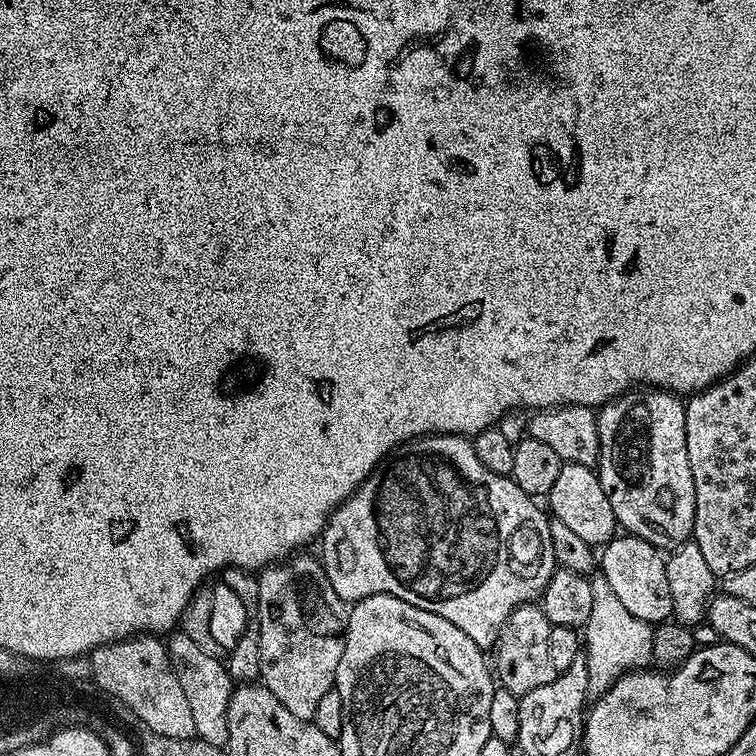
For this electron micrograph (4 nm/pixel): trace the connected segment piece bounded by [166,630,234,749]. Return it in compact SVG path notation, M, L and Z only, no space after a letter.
M181 630L167 637L166 647L168 657L172 660L172 669L178 674L178 682L182 682L182 690L186 690L186 703L189 704L190 715L194 718L196 736L210 746L227 749L228 707L234 691L234 681L228 673L225 661L201 651L193 639L188 638Z

